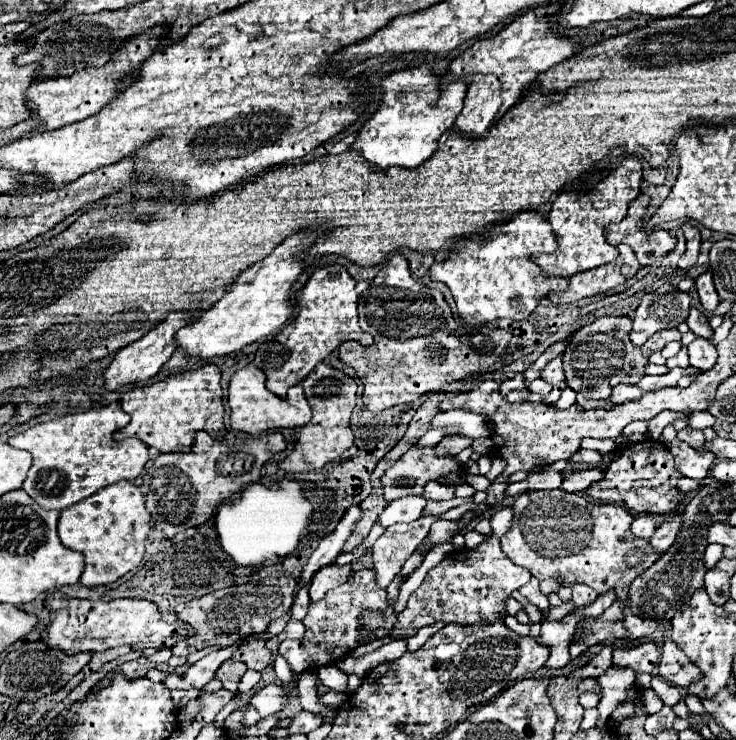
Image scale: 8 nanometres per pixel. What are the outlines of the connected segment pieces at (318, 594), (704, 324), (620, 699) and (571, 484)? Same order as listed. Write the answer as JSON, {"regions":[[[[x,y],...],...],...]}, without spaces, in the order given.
{"regions":[[[[331,564],[329,568],[323,568],[321,572],[317,572],[317,576],[311,580],[309,584],[309,596],[311,596],[311,602],[317,602],[321,600],[331,588],[347,582],[351,576],[351,566],[335,566]]],[[[691,308],[689,318],[687,318],[685,322],[687,322],[689,330],[691,330],[695,336],[701,336],[701,338],[711,338],[711,336],[713,336],[713,328],[709,326],[709,320],[707,320],[707,316],[705,316],[701,310]]],[[[613,666],[601,676],[599,686],[601,686],[601,702],[597,706],[601,718],[597,724],[605,724],[609,714],[627,700],[627,690],[635,684],[635,672],[629,672],[629,668],[621,668],[617,672]]],[[[593,468],[593,470],[583,470],[583,472],[573,472],[573,474],[569,474],[565,480],[563,480],[563,484],[561,484],[561,488],[565,490],[565,492],[583,492],[583,490],[587,490],[593,482],[599,482],[599,480],[603,480],[603,476],[605,476],[605,468]]]]}

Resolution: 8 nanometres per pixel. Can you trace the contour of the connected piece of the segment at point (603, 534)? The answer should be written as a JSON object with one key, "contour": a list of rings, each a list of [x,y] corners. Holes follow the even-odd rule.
{"contour":[[[525,492],[521,496],[515,498],[513,502],[513,522],[511,528],[507,530],[507,534],[501,536],[501,548],[503,552],[519,566],[527,568],[537,580],[547,580],[547,578],[557,578],[559,582],[583,582],[589,584],[591,588],[595,588],[597,594],[607,594],[609,590],[615,590],[617,600],[627,600],[629,598],[629,586],[631,582],[645,572],[653,562],[657,562],[661,558],[661,552],[657,552],[649,540],[643,538],[635,538],[629,530],[629,524],[633,522],[633,516],[613,504],[603,504],[603,502],[593,502],[581,496],[581,504],[585,504],[585,508],[589,508],[589,544],[585,544],[585,548],[581,548],[581,552],[573,552],[573,556],[561,556],[561,560],[545,560],[545,556],[537,556],[537,552],[533,552],[533,548],[529,548],[529,544],[525,544],[525,536],[521,536],[521,512],[525,512],[525,504],[529,504],[529,500],[533,500],[533,492]],[[633,548],[643,548],[649,550],[647,552],[647,560],[641,562],[637,568],[629,568],[623,560],[627,550]]]}

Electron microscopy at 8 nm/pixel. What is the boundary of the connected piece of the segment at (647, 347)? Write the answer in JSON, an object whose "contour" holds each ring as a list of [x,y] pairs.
{"contour":[[[603,316],[591,324],[583,326],[567,340],[567,348],[563,352],[565,374],[597,374],[597,376],[609,374],[609,394],[607,394],[607,390],[601,392],[599,388],[581,388],[577,392],[583,392],[587,398],[609,398],[611,390],[617,384],[621,384],[621,382],[637,384],[641,380],[641,376],[645,376],[649,356],[653,352],[661,350],[667,342],[681,340],[681,334],[675,328],[673,330],[659,330],[641,348],[637,348],[631,344],[629,332],[631,332],[631,320],[627,316],[621,316],[621,318],[619,316]]]}

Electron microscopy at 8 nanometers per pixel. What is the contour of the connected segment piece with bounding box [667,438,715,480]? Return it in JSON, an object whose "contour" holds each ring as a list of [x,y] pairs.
{"contour":[[[677,438],[667,448],[675,456],[675,468],[685,478],[703,480],[709,474],[711,466],[715,464],[715,456],[711,452],[699,452],[699,450],[691,448],[687,442],[681,442]]]}

